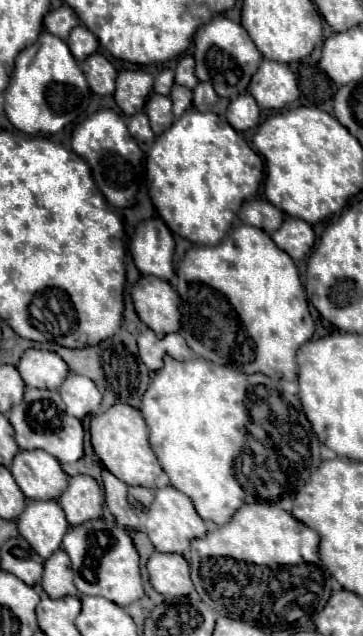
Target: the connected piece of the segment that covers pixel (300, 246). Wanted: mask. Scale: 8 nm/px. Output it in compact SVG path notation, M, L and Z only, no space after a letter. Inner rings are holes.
M287 217L279 227L279 231L275 231L271 237L275 245L287 251L295 261L303 259L313 249L315 243L315 233L311 225L297 217Z

